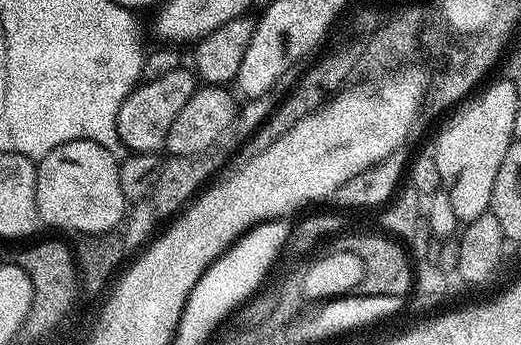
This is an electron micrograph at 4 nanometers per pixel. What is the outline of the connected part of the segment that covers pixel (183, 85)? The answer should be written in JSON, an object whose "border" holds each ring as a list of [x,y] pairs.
{"border":[[[186,69],[171,71],[165,75],[159,75],[156,79],[141,82],[126,97],[126,101],[122,101],[118,109],[116,129],[121,144],[125,148],[128,147],[127,150],[132,153],[159,152],[170,133],[170,125],[174,125],[174,117],[178,117],[182,105],[186,105],[186,101],[190,101],[190,97],[197,90],[198,85],[193,74]]]}

